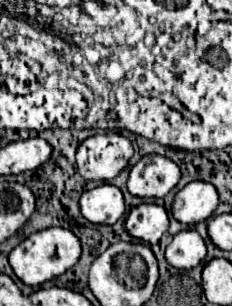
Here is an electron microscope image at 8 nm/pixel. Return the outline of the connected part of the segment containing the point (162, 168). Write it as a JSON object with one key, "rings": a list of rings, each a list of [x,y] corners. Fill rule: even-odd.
{"rings":[[[144,156],[128,176],[128,192],[140,198],[164,198],[180,180],[180,168],[166,156]]]}

